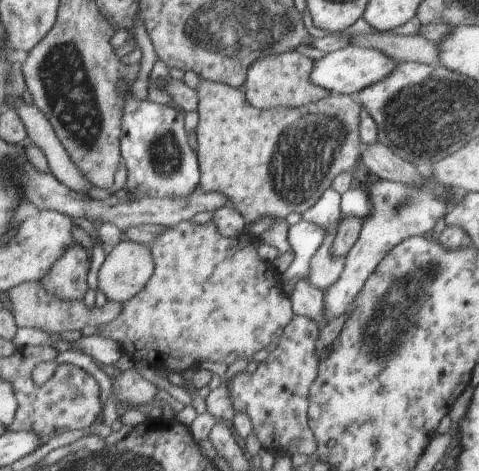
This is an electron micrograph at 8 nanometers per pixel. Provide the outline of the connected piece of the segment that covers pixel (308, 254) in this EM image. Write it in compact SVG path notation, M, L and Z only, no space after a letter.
M303 219L288 227L288 242L294 251L294 260L281 278L284 278L284 282L292 278L308 279L311 263L327 238L327 230Z

